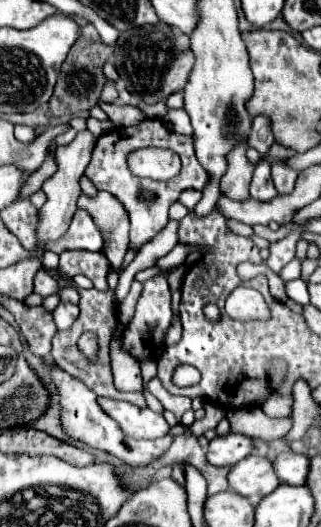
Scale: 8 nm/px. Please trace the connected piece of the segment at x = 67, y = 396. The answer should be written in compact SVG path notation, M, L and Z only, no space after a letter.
M45 359L45 369L49 371L57 393L59 393L59 405L61 405L61 429L71 437L77 439L93 449L105 451L113 457L117 457L119 461L123 461L127 467L147 467L149 463L161 459L161 455L169 449L169 445L173 443L173 435L165 435L161 439L149 439L149 441L137 441L133 437L123 435L123 431L119 429L119 425L105 415L105 411L97 405L97 395L93 391L89 391L85 387L85 383L81 383L79 379L75 379L73 375L69 375L67 371L63 371L61 367L57 367L57 363L53 363L51 359Z

